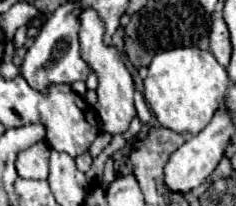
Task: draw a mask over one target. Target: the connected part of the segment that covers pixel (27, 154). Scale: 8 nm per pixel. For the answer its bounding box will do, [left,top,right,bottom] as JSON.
[17,142,49,178]

